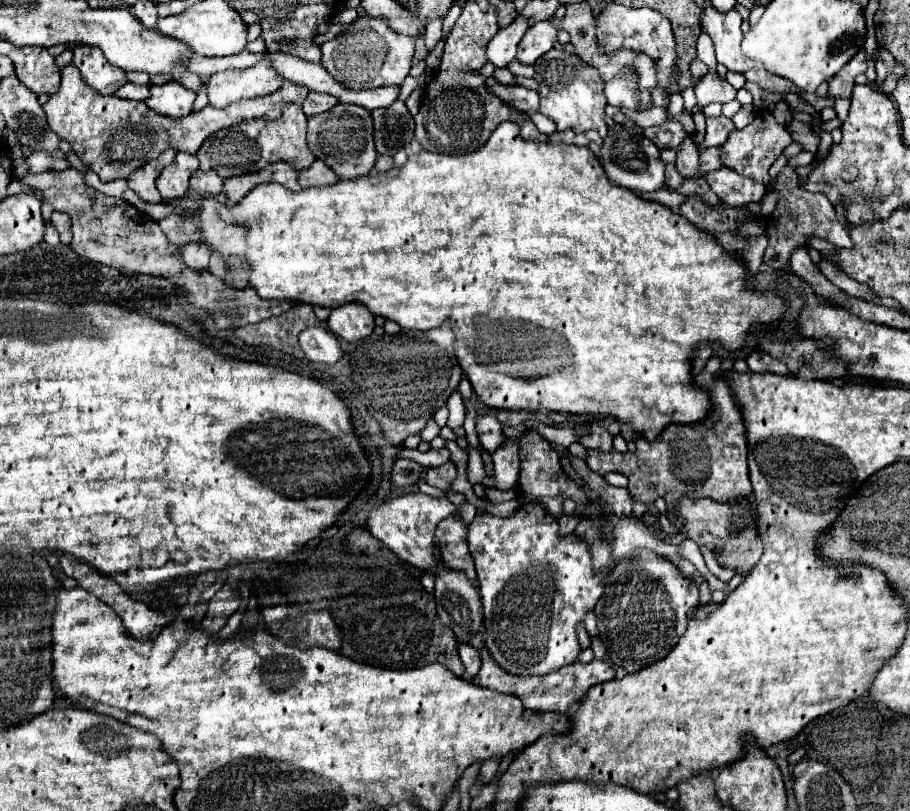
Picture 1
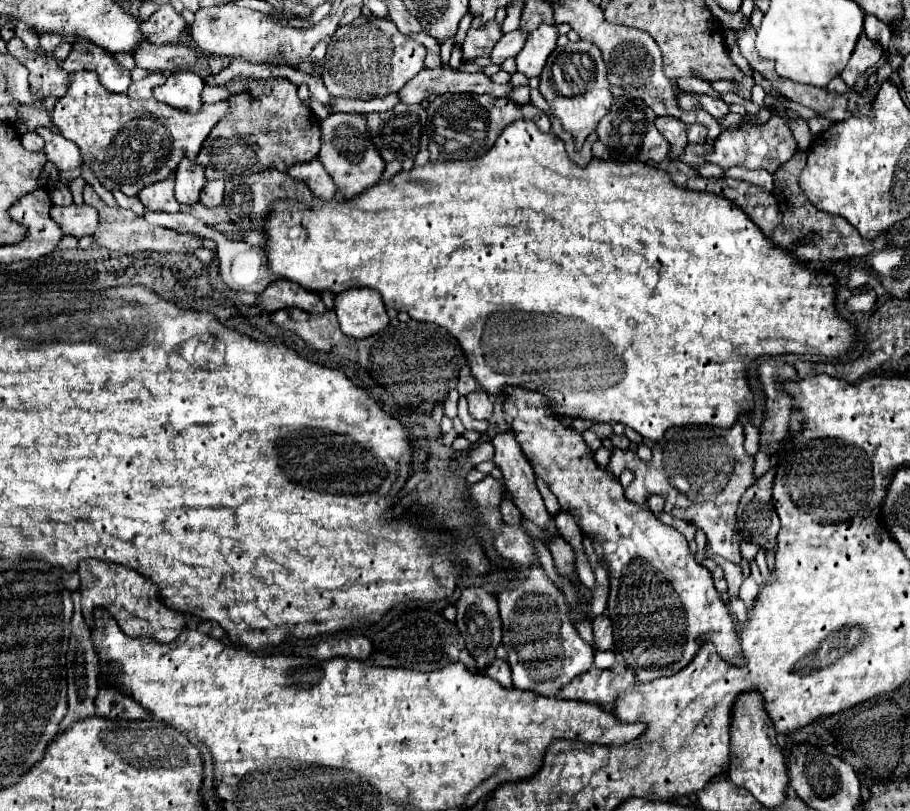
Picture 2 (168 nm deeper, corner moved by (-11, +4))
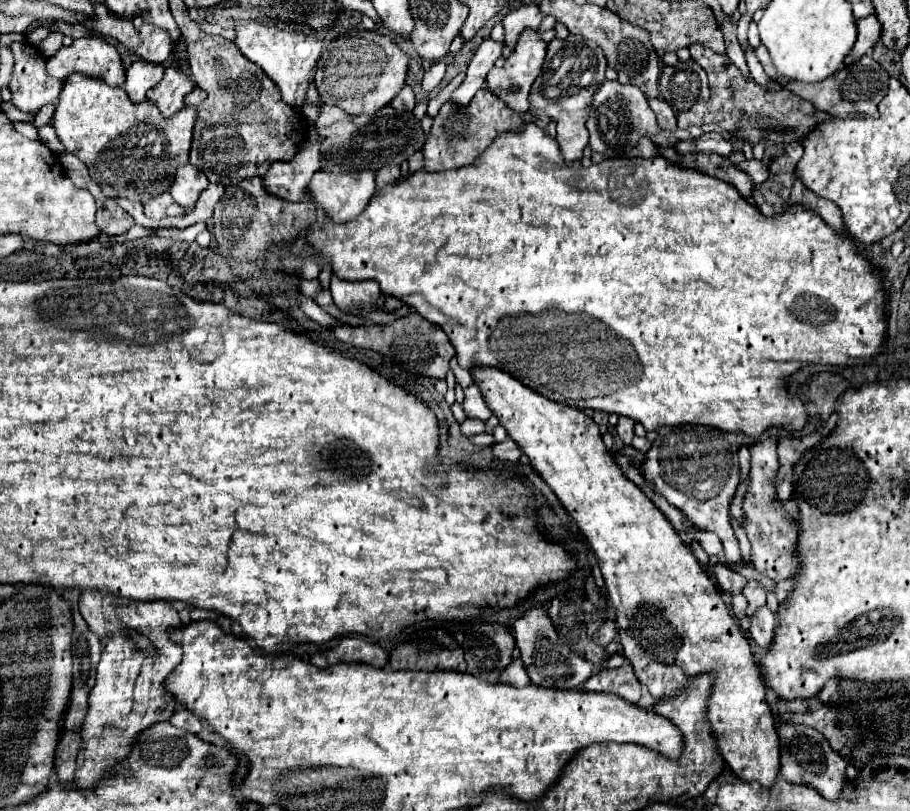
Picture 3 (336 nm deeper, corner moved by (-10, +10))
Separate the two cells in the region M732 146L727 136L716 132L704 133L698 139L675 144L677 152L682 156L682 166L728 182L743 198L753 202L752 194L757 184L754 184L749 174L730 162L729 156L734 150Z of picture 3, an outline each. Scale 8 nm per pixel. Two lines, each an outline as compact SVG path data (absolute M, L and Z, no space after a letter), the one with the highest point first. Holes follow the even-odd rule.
M710 132L704 133L698 139L690 139L688 141L681 141L675 144L675 148L681 156L690 154L718 154L719 156L727 156L733 153L732 142L727 136L722 136L720 133Z
M687 153L682 156L681 164L686 166L687 169L693 169L707 176L728 182L728 184L731 184L740 192L743 198L748 198L748 201L753 202L752 194L754 194L757 184L754 184L749 174L734 166L730 162L729 157L718 157L718 154L709 155L701 153L697 155Z

